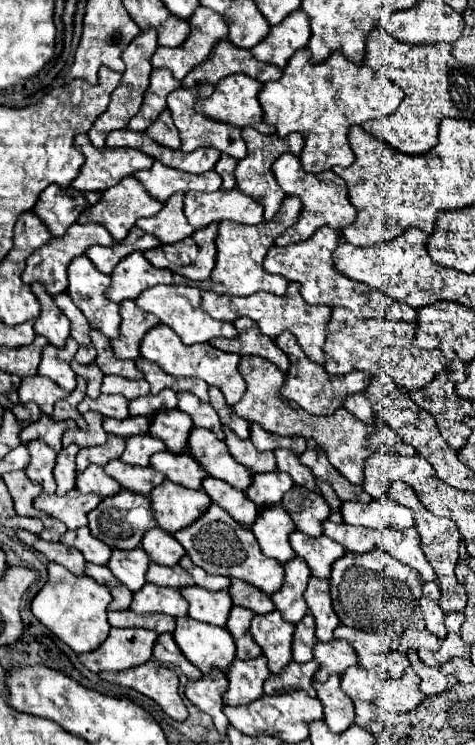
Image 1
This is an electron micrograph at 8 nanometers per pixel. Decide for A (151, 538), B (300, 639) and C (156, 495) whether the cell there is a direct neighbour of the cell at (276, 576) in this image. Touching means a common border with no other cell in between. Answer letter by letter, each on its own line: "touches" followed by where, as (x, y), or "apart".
A: touches (180, 543)
B: apart
C: touches (194, 519)

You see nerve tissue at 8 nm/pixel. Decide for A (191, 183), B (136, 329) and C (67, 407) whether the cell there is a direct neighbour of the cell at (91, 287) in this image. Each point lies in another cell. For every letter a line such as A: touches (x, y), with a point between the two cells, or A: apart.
A: apart
B: touches (120, 323)
C: apart

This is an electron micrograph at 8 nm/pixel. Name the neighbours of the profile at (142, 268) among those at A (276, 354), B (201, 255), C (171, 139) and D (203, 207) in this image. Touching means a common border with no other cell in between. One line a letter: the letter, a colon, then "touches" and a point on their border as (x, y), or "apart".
A: apart
B: touches (156, 266)
C: apart
D: apart

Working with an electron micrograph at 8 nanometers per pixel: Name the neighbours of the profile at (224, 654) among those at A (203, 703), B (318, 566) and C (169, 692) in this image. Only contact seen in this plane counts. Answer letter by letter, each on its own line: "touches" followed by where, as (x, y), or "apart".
A: touches (213, 668)
B: apart
C: apart

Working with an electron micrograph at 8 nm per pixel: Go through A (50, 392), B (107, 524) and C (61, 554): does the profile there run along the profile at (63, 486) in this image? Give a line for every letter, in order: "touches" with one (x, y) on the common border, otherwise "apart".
A: apart
B: apart
C: apart

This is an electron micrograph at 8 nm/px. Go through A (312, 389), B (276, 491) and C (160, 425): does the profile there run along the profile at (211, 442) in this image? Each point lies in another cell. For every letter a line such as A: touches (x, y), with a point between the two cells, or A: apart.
A: apart
B: touches (249, 483)
C: touches (188, 437)

